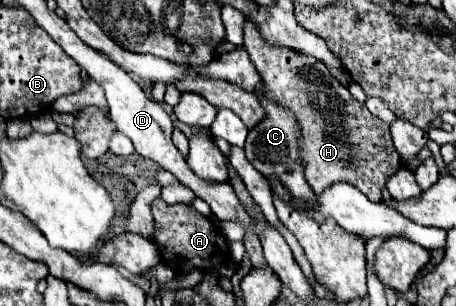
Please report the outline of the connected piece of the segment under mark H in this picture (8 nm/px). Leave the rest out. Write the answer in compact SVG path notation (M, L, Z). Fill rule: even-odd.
M252 20L244 22L244 48L268 86L270 96L296 114L304 136L302 156L306 180L312 190L322 194L336 182L348 182L360 188L368 200L380 202L388 178L402 166L388 124L372 116L366 104L358 102L340 80L330 78L328 68L318 58L294 48L268 44Z

